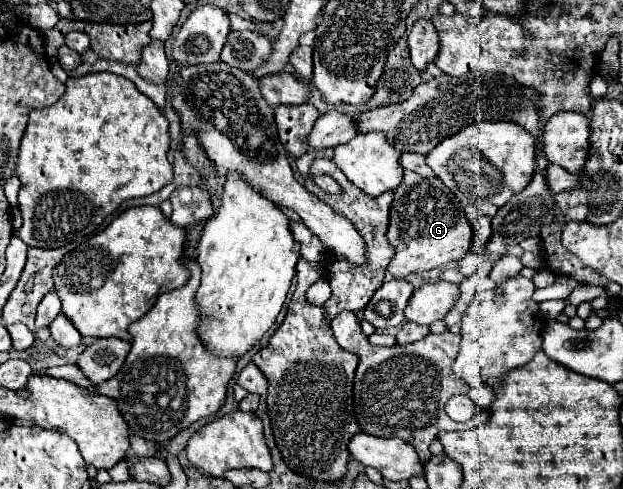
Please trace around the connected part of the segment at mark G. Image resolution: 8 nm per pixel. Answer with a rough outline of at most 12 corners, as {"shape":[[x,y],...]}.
{"shape":[[405,172],[389,210],[393,278],[461,260],[473,230],[437,176]]}

